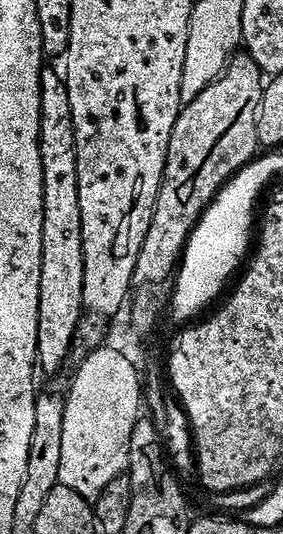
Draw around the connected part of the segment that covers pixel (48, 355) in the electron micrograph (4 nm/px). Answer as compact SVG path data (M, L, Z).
M49 66L41 69L41 93L39 94L39 158L43 166L43 226L41 227L41 273L39 274L39 322L37 323L37 364L48 374L58 373L61 363L66 363L73 346L73 335L83 319L83 222L79 218L79 174L75 158L75 126L71 118L71 102L67 102L67 86L60 71L52 72Z

